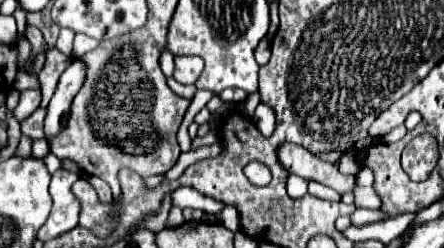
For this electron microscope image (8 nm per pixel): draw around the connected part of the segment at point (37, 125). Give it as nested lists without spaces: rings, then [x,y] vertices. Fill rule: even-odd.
[[[39,106],[31,116],[27,116],[23,122],[21,122],[21,134],[29,136],[31,140],[35,138],[43,138],[43,122],[45,122],[45,114],[47,114],[47,108]]]

